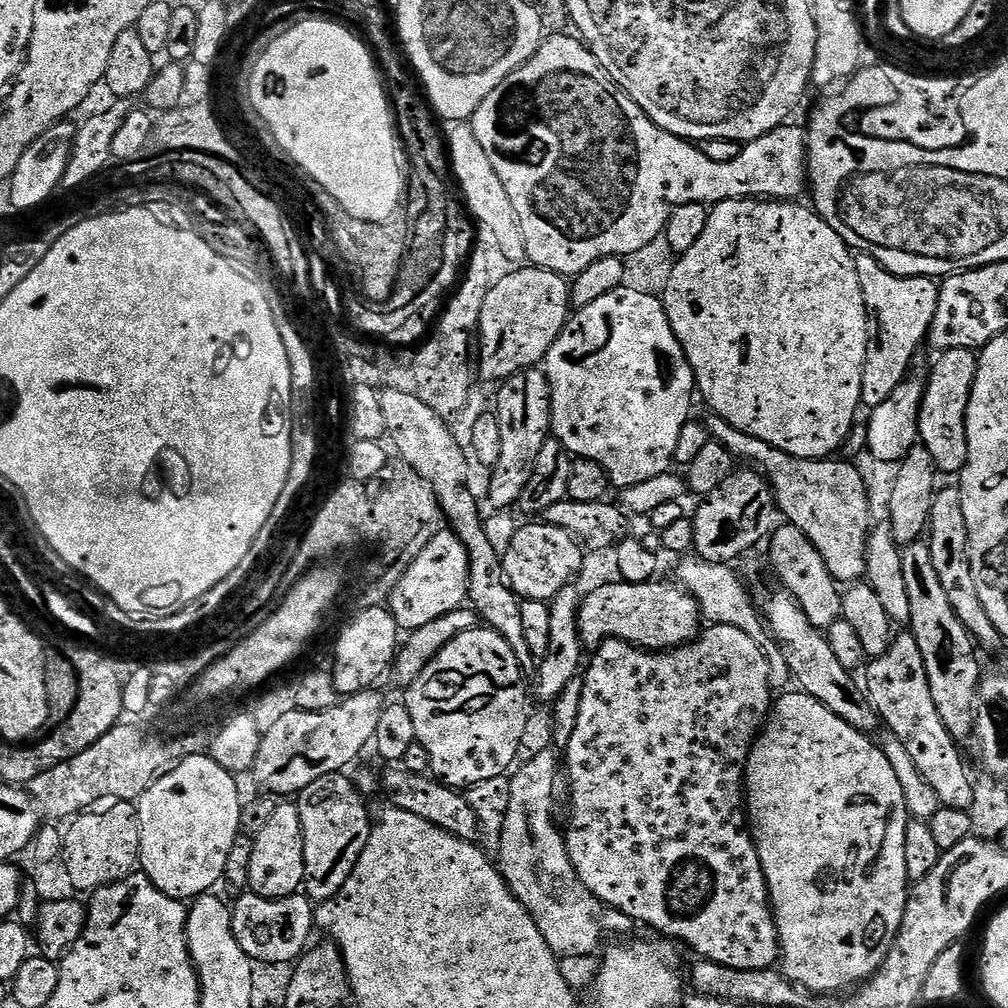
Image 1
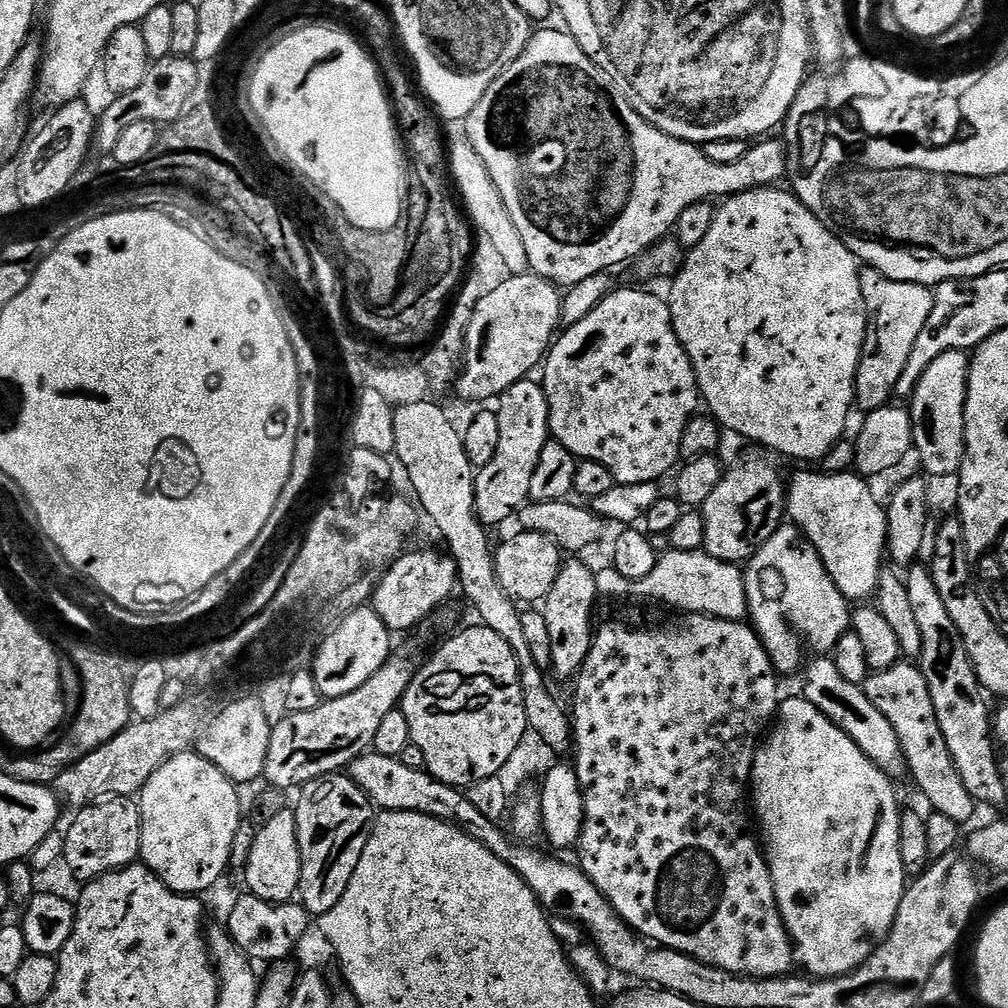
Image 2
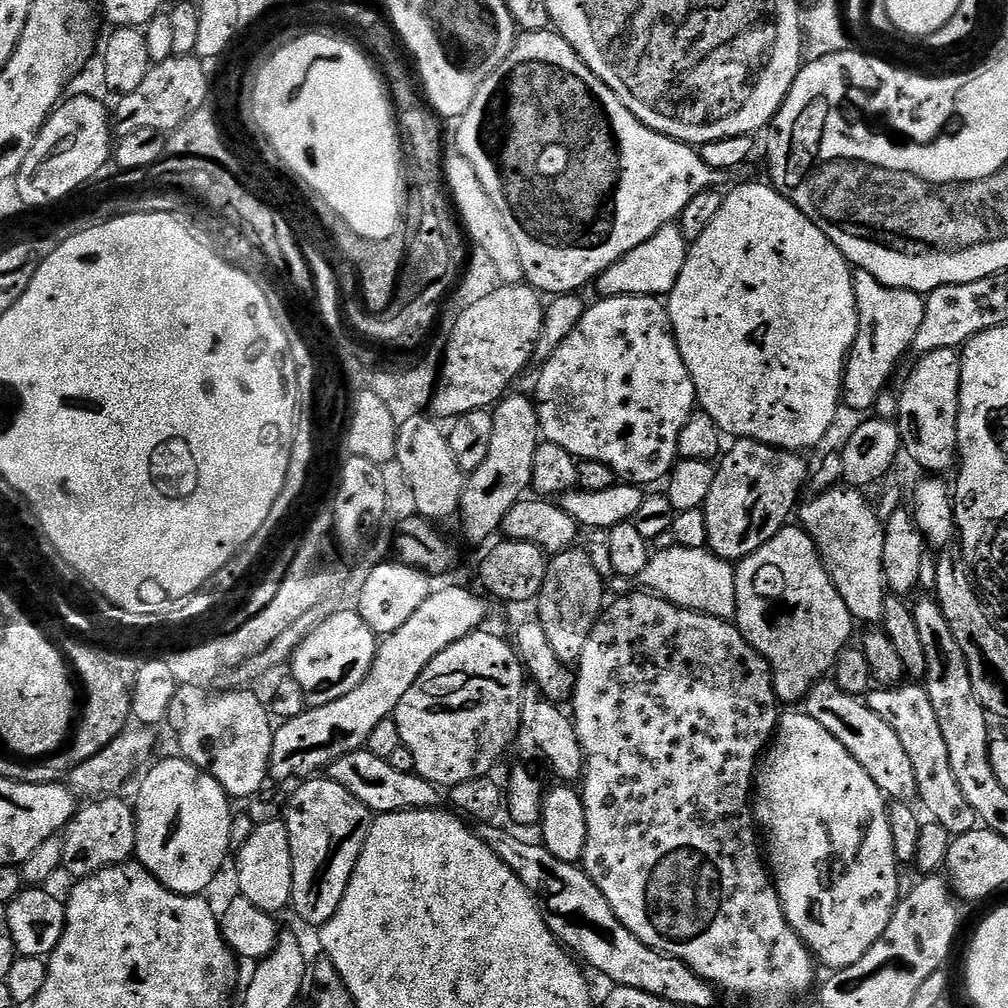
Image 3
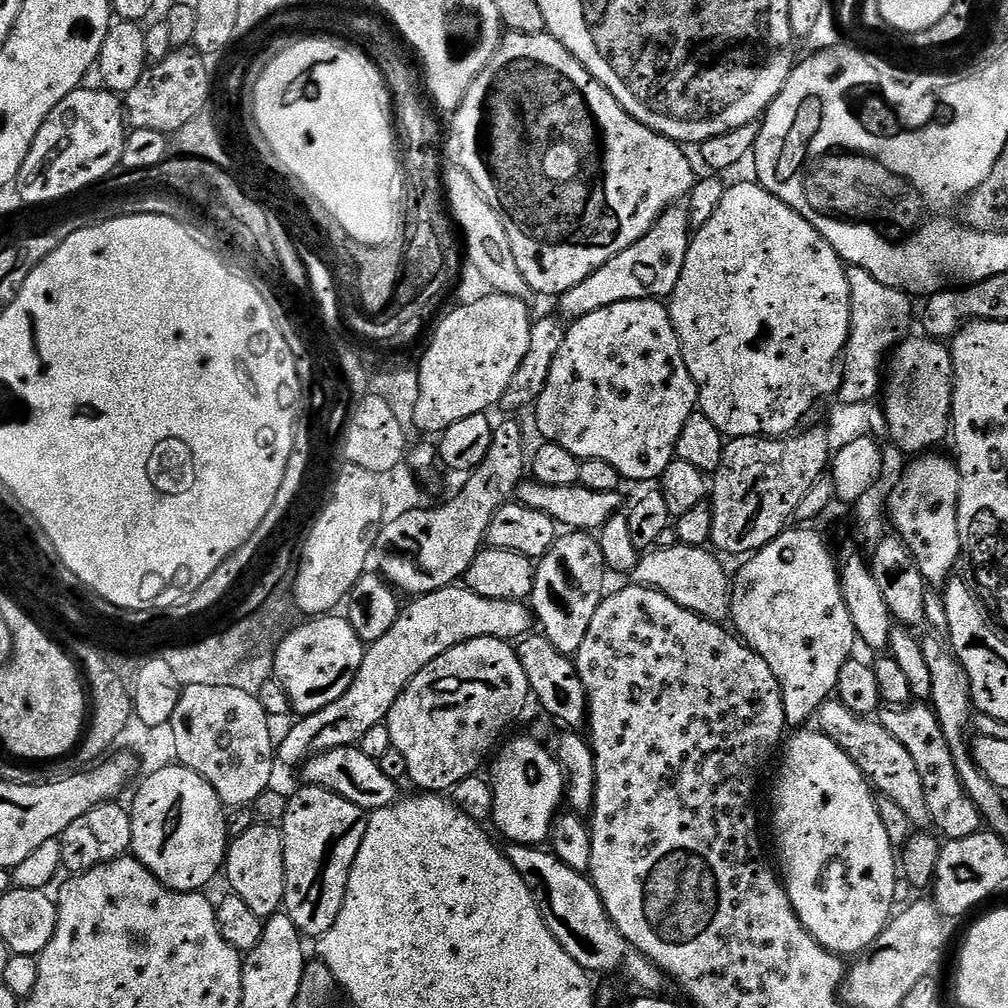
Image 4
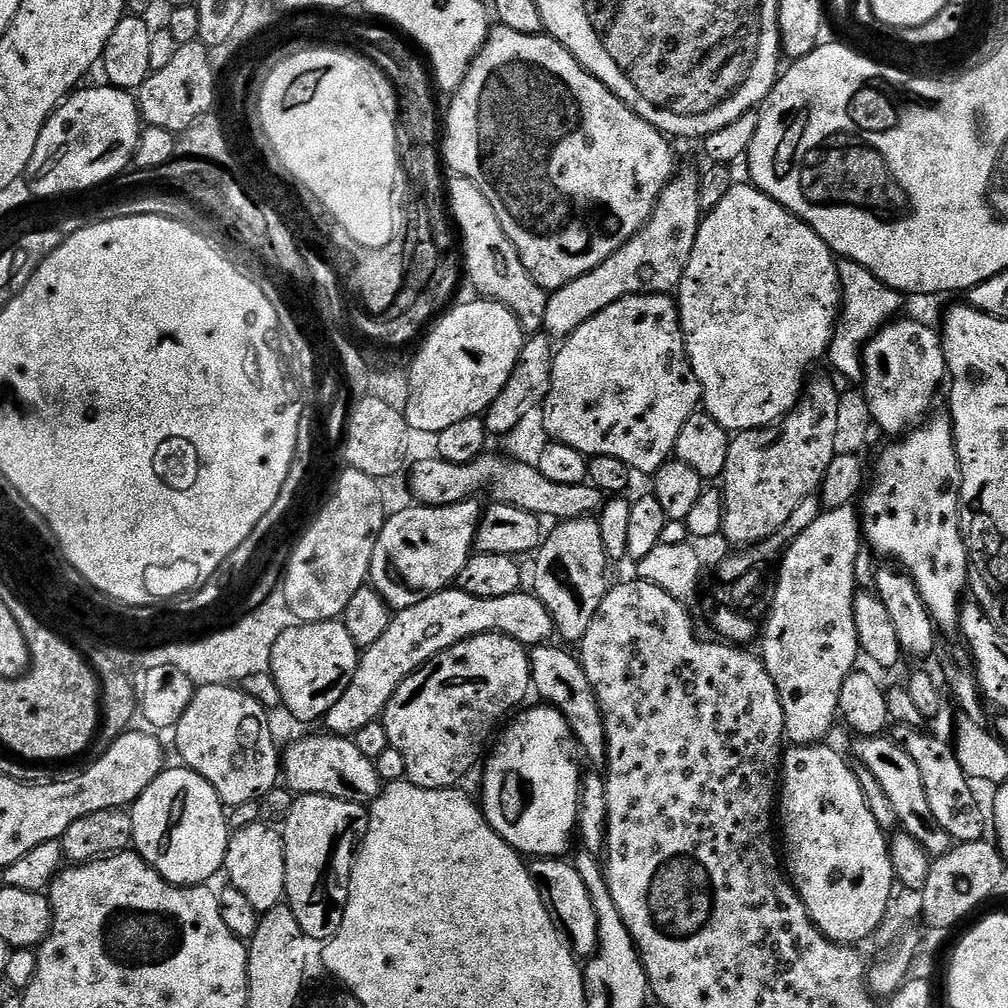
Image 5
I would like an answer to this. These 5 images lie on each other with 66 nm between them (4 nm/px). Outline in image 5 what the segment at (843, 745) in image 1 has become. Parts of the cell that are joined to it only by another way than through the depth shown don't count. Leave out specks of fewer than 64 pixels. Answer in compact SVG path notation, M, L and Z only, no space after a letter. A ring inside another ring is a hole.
M823 743L792 746L783 753L782 787L778 792L778 828L784 831L782 860L792 887L799 892L820 933L838 944L856 946L859 940L866 939L881 927L896 875L892 869L889 837L885 829L874 822L874 814L870 814L870 808L866 806L853 767L848 766L834 749L824 747Z

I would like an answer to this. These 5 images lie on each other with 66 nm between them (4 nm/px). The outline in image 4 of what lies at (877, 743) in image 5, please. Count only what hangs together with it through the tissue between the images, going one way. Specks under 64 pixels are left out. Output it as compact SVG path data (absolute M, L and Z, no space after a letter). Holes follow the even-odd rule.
M838 698L827 700L818 709L814 717L819 731L831 736L842 751L863 770L869 784L877 793L894 798L902 810L906 810L906 818L910 818L913 829L928 830L933 827L932 815L926 806L926 790L922 790L922 774L918 774L918 766L914 766L914 758L875 719L859 716L854 710L850 710Z

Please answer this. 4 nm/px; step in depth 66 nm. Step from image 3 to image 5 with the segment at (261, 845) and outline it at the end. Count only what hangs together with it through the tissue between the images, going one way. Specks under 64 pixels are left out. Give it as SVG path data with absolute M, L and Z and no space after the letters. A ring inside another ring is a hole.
M259 822L235 829L228 837L228 849L223 871L228 872L227 883L237 888L258 913L274 910L285 903L286 854L283 835L273 825Z

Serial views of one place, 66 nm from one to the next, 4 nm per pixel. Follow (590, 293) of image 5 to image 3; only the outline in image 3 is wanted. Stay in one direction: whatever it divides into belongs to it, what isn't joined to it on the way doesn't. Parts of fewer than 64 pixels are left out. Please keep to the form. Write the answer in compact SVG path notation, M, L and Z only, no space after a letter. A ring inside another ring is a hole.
M673 222L662 226L662 230L658 230L658 234L654 234L654 238L650 238L646 242L642 242L642 246L638 246L634 250L630 250L619 260L614 262L594 281L594 288L600 291L601 297L610 296L654 296L663 297L671 292L672 287L678 282L678 274L682 274L682 266L686 266L686 258L688 257L688 249L690 242L682 234L679 223Z

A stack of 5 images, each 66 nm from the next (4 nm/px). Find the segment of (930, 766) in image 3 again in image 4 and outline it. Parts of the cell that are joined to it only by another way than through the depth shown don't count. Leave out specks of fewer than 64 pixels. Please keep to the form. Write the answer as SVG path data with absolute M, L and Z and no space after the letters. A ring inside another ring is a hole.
M909 702L904 707L881 707L878 723L894 734L894 738L906 746L910 758L914 758L914 766L918 766L918 774L922 774L922 790L926 790L926 806L932 815L935 831L948 840L970 838L970 834L981 831L980 811L958 778L939 715L927 703Z

